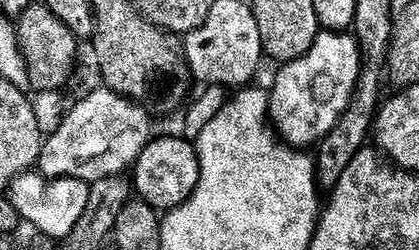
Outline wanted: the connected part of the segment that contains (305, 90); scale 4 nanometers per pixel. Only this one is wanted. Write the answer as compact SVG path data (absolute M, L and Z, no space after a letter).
M321 30L314 45L298 60L290 60L277 76L273 84L273 93L267 105L268 119L275 129L276 135L294 144L297 148L316 145L339 122L339 118L347 110L349 99L357 89L357 79L361 76L361 50L356 39L344 31Z

